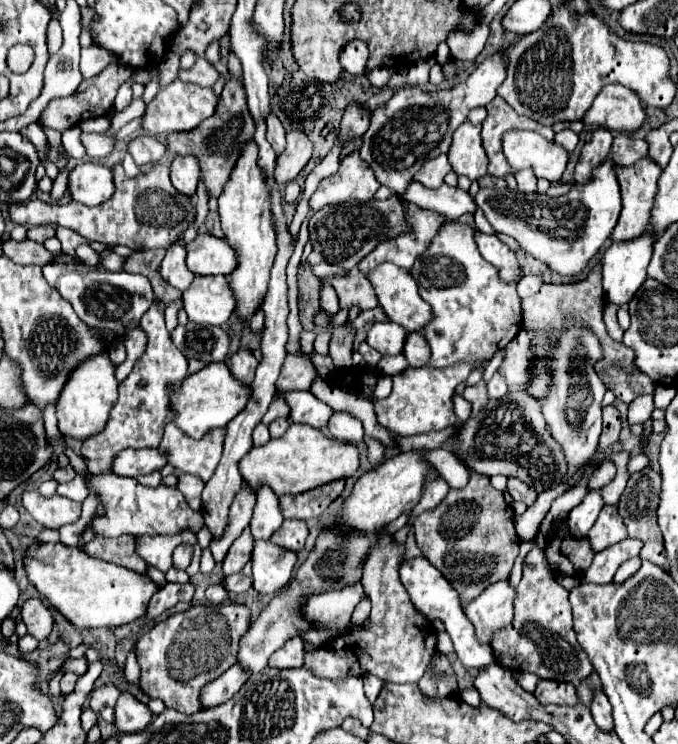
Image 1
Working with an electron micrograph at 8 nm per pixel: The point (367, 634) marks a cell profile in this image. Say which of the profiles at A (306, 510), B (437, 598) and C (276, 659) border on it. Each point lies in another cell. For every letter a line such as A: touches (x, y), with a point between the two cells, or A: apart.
A: apart
B: touches (409, 594)
C: touches (303, 657)

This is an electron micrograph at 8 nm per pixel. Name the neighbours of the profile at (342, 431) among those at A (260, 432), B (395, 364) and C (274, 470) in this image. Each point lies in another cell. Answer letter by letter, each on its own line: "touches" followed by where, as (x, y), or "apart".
A: apart
B: apart
C: touches (343, 441)

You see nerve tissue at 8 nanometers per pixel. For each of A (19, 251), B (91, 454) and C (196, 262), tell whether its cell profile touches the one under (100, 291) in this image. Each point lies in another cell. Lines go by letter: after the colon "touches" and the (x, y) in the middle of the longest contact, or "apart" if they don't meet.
A: touches (50, 263)
B: touches (144, 312)
C: apart

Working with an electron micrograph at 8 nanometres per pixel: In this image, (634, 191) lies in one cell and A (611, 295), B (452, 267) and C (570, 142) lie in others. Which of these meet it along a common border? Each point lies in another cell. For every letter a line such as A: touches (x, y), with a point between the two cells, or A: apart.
A: touches (629, 240)
B: apart
C: apart

